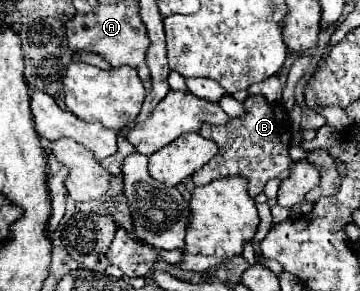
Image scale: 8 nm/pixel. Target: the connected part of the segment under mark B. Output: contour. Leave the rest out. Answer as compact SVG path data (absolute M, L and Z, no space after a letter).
M263 95L247 97L243 101L245 115L229 119L223 127L207 125L201 129L201 135L207 139L213 139L219 145L219 153L199 171L191 175L195 185L205 185L217 177L227 175L243 175L249 179L249 195L255 197L263 191L265 183L269 179L287 179L289 177L289 165L293 159L289 157L289 145L291 145L291 125L287 119L287 113L283 107L269 103Z

